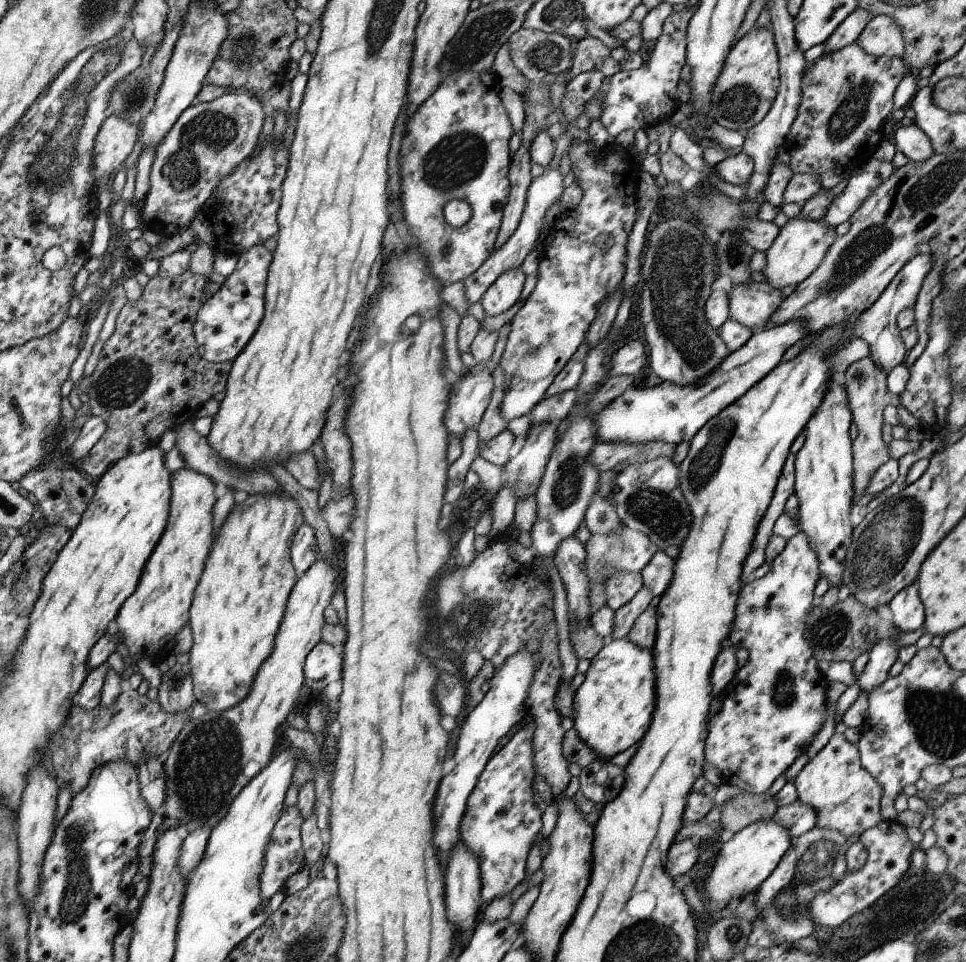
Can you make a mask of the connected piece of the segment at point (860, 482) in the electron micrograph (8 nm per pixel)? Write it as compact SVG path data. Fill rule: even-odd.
M865 357L851 364L845 372L845 389L847 390L849 407L853 421L859 430L858 436L853 440L853 487L854 497L866 495L870 479L883 464L891 459L889 448L882 439L882 426L884 426L883 410L886 406L884 396L887 374L880 370L870 357Z

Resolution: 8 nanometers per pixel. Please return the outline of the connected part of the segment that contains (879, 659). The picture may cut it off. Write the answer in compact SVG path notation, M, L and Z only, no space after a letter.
M884 639L869 652L869 660L859 674L859 690L867 696L878 688L886 679L888 672L898 657L897 643L893 639Z

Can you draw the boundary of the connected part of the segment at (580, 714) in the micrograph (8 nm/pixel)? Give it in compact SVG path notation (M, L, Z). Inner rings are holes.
M628 638L607 640L604 648L591 660L584 682L575 690L573 728L600 760L611 760L616 754L642 740L650 726L655 704L655 670L651 650L641 649Z

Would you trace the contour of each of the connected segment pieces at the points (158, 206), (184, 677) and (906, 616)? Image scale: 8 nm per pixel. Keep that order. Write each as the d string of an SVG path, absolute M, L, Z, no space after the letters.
M225 92L222 97L207 103L196 101L184 110L167 132L164 142L155 148L155 159L149 177L150 189L141 208L146 228L162 237L171 238L190 228L194 216L202 210L212 192L216 191L219 182L230 176L236 166L253 154L264 124L265 111L266 108L255 96L238 92Z
M176 663L162 674L156 700L166 712L173 715L194 706L195 698L190 663Z
M916 583L903 588L888 606L892 610L893 624L902 631L910 632L924 628L925 608Z

